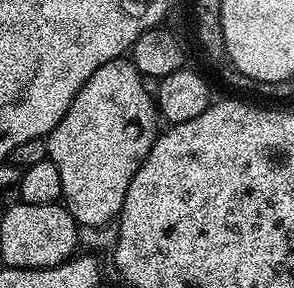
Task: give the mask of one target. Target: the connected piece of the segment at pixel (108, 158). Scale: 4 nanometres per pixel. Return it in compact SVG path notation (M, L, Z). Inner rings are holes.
M121 57L114 61L106 61L102 69L98 69L78 89L74 101L70 101L70 109L58 121L58 125L46 137L48 140L48 158L58 165L58 173L62 177L62 203L68 208L73 219L81 228L100 227L119 216L122 205L126 201L126 189L130 189L130 181L134 181L134 173L146 161L150 149L158 134L158 108L155 98L147 95L142 86L142 75L131 58Z

